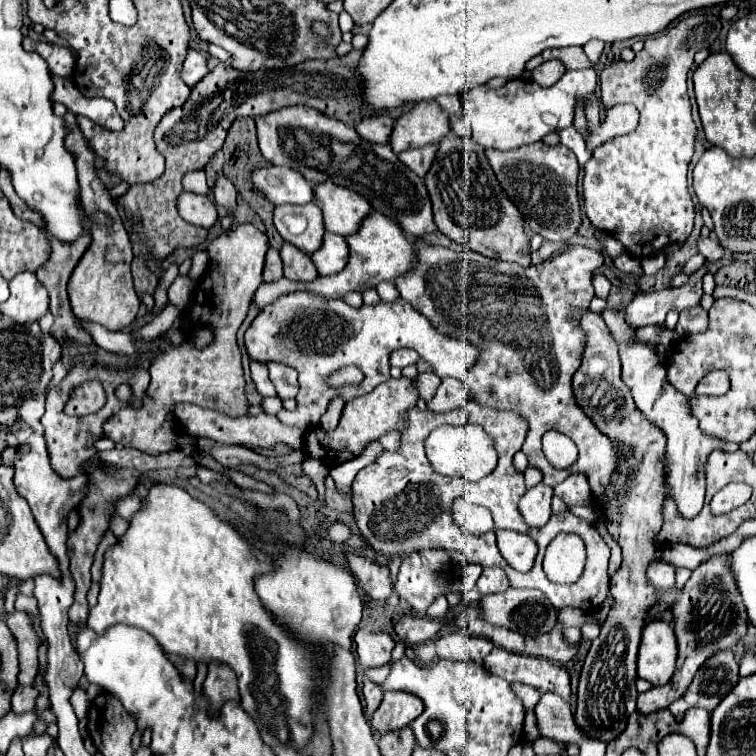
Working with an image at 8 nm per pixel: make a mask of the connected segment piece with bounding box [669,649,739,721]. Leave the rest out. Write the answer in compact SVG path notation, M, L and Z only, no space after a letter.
M729 649L719 651L699 667L687 693L679 697L679 701L675 701L669 711L675 715L677 721L681 721L685 711L691 707L703 707L707 711L713 711L737 681L739 663L735 661L733 653Z

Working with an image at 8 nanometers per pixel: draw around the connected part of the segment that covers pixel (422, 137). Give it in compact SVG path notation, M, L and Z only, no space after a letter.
M421 101L395 119L389 145L395 153L439 143L449 133L447 113L435 101Z

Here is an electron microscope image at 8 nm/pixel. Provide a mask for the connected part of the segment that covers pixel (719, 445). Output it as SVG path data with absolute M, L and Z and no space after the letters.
M607 309L603 313L603 319L619 345L619 357L621 357L621 365L623 365L623 381L629 385L637 409L667 435L667 459L669 459L667 483L671 487L671 495L675 499L677 513L683 519L693 519L695 515L699 515L703 501L705 501L705 475L703 473L705 473L707 455L713 449L737 451L739 445L735 445L733 442L719 441L715 437L701 433L699 425L695 423L695 417L691 417L691 413L687 411L687 399L683 399L683 395L679 395L679 391L675 391L673 387L667 387L665 361L651 347L647 347L643 343L631 343L631 337L635 335L635 331L625 323L623 309L619 309L619 311Z

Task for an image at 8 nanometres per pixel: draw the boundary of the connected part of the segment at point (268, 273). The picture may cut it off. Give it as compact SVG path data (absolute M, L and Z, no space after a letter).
M269 249L265 257L265 269L263 269L263 281L277 281L283 277L283 265L277 249Z

